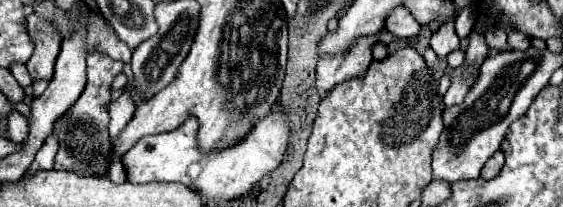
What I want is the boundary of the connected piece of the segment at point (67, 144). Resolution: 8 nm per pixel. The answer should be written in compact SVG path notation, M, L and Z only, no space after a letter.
M92 50L88 54L88 82L76 104L64 112L56 124L54 130L58 134L58 152L56 152L56 166L62 166L64 170L76 172L76 174L92 174L96 178L104 178L108 174L108 160L112 142L108 136L108 104L112 100L112 82L122 72L124 62L114 60L108 54L102 54L98 50Z

